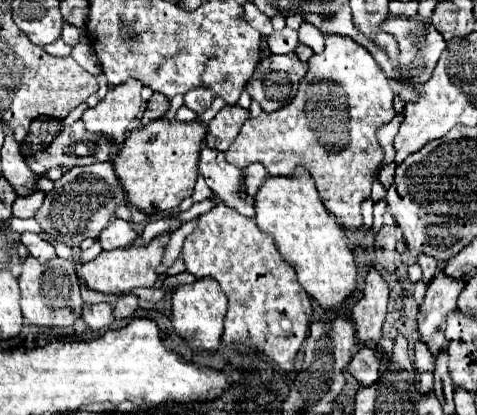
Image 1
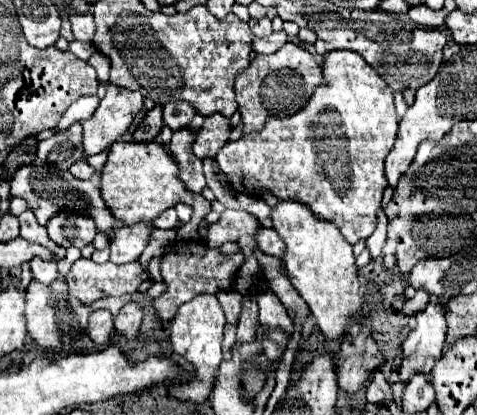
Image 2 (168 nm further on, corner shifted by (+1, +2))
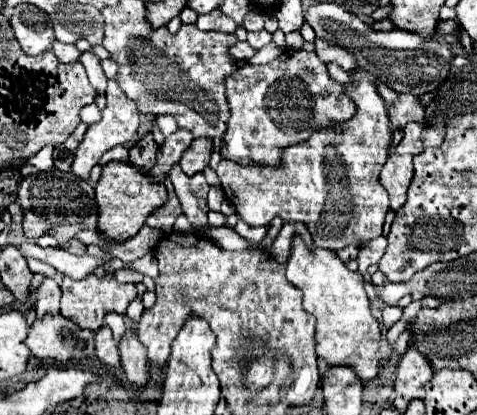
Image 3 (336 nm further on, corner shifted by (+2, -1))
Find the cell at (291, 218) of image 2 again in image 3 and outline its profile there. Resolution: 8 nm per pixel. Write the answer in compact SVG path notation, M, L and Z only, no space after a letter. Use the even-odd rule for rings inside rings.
M294 237L292 255L286 263L288 281L304 293L304 309L316 317L316 355L328 365L348 365L358 373L362 385L378 377L378 347L380 347L380 325L370 313L370 301L362 285L362 273L350 271L336 255L328 249L310 251L300 237Z

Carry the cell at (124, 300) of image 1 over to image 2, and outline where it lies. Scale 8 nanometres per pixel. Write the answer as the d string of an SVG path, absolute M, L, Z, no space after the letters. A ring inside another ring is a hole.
M127 302L115 316L115 328L119 334L125 334L127 338L135 338L141 326L141 318L143 318L141 306L137 302Z

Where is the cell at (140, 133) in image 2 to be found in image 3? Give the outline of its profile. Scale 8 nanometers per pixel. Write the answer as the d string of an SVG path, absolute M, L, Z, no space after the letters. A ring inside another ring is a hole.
M148 133L142 141L136 143L134 149L130 149L130 165L138 167L144 173L150 173L156 163L156 153L158 153L158 145L154 143L152 133Z

